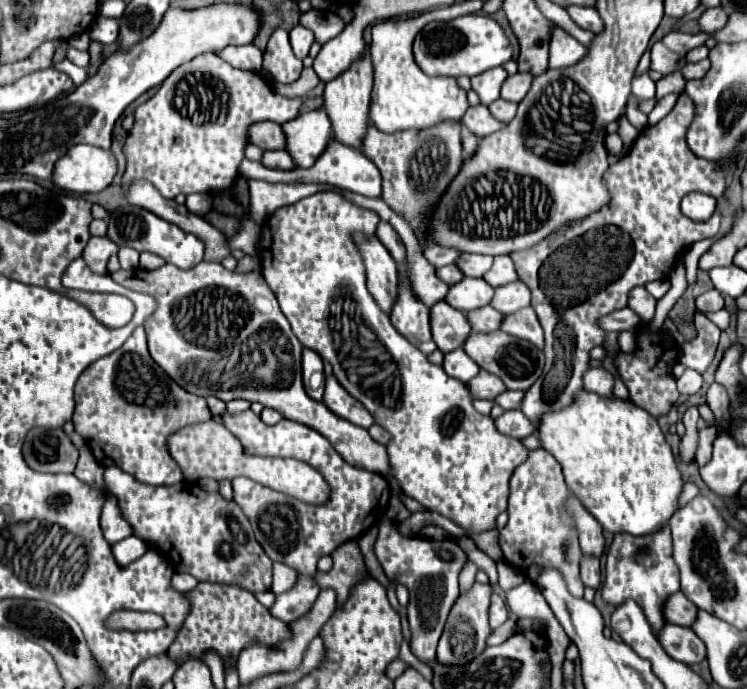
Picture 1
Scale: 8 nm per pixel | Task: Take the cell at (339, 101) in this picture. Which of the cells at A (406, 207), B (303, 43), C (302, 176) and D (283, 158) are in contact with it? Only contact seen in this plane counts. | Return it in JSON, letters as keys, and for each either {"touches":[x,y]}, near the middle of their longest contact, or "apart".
{"A":{"touches":[363,136]},"B":"apart","C":{"touches":[346,143]},"D":"apart"}

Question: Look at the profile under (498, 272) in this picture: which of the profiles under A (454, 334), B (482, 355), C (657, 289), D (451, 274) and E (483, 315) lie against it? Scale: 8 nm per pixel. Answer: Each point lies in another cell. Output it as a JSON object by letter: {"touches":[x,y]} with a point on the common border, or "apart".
{"A":"apart","B":"apart","C":"apart","D":"apart","E":"apart"}

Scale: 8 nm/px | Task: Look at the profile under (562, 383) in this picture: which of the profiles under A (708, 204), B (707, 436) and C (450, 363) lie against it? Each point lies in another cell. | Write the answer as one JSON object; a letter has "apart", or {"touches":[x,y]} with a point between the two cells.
{"A":{"touches":[689,217]},"B":"apart","C":"apart"}

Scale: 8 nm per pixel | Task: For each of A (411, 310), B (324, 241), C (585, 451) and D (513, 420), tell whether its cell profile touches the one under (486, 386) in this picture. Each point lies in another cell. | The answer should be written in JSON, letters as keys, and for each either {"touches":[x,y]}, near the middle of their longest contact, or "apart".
{"A":"apart","B":{"touches":[469,390]},"C":"apart","D":"apart"}

